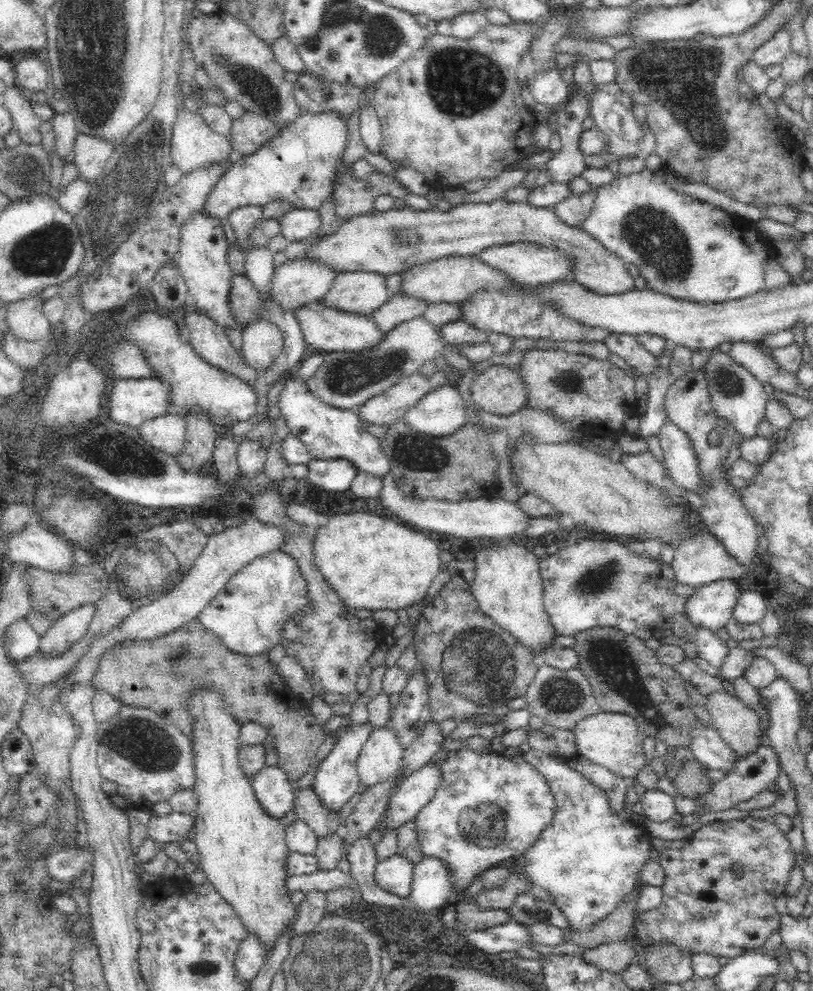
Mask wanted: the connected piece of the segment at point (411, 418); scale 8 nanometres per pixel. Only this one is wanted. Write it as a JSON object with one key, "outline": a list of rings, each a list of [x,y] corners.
{"outline":[[[447,385],[420,398],[404,419],[422,433],[446,436],[464,426],[468,414],[457,388]]]}

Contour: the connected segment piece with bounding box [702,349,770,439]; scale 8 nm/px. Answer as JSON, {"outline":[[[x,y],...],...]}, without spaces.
{"outline":[[[719,349],[712,352],[702,369],[708,381],[708,393],[715,415],[728,420],[735,432],[739,432],[744,439],[756,436],[756,427],[765,418],[765,406],[770,399],[767,388],[764,388],[749,370]]]}

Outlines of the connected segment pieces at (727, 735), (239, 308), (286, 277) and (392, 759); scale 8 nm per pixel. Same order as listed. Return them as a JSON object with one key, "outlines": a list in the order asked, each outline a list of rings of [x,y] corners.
{"outlines":[[[[731,689],[728,691],[714,691],[705,697],[705,708],[708,710],[710,719],[712,719],[713,727],[738,758],[762,746],[759,741],[763,730],[761,720],[756,712],[747,705],[744,705]]],[[[235,274],[231,278],[228,302],[230,312],[236,322],[250,324],[258,320],[257,314],[262,308],[259,292],[245,274]]],[[[287,260],[275,266],[267,292],[273,302],[294,313],[304,304],[320,300],[338,273],[315,260]]],[[[388,726],[374,729],[356,759],[360,782],[371,787],[393,775],[401,764],[403,749]]]]}

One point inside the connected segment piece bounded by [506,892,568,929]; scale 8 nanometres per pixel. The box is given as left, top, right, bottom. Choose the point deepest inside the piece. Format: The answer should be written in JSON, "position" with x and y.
{"position":[527,909]}

